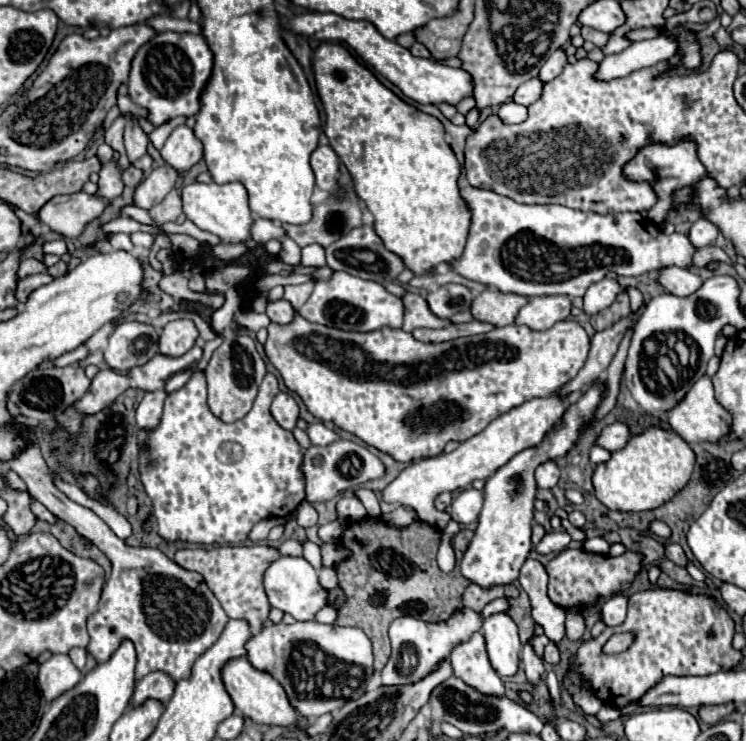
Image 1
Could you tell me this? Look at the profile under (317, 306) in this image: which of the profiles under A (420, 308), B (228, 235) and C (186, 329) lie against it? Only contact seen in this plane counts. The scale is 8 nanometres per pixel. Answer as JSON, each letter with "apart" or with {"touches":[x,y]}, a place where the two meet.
{"A":{"touches":[403,312]},"B":"apart","C":"apart"}

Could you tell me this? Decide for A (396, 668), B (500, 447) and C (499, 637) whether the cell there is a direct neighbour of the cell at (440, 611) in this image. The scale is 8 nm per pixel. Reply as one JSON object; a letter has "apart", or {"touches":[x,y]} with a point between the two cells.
{"A":{"touches":[416,618]},"B":{"touches":[429,524]},"C":"apart"}

